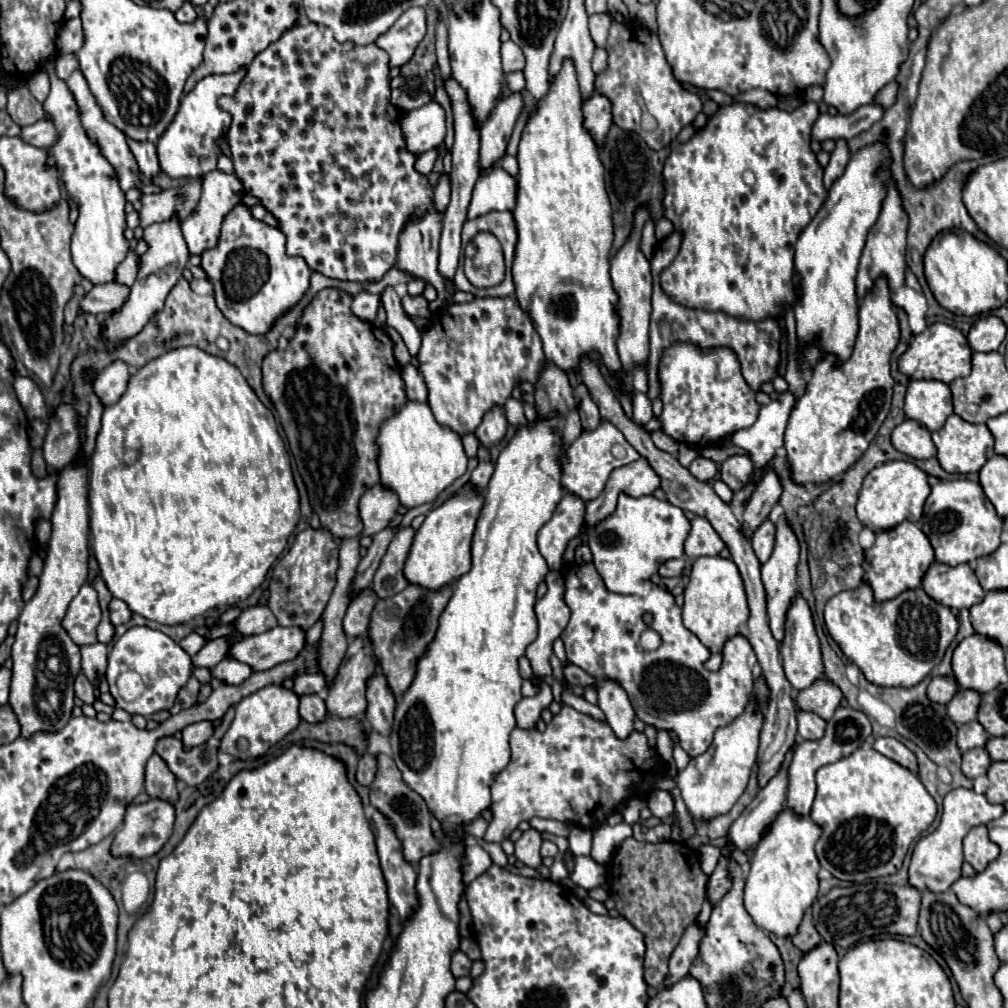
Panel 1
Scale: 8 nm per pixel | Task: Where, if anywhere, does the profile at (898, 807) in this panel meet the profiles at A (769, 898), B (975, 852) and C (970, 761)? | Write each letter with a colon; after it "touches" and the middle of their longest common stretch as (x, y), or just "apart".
A: touches (817, 840)
B: apart
C: apart

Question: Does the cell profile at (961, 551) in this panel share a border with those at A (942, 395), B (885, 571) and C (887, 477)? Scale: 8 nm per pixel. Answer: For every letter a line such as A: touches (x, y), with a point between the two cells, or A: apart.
A: apart
B: touches (928, 540)
C: touches (923, 504)

